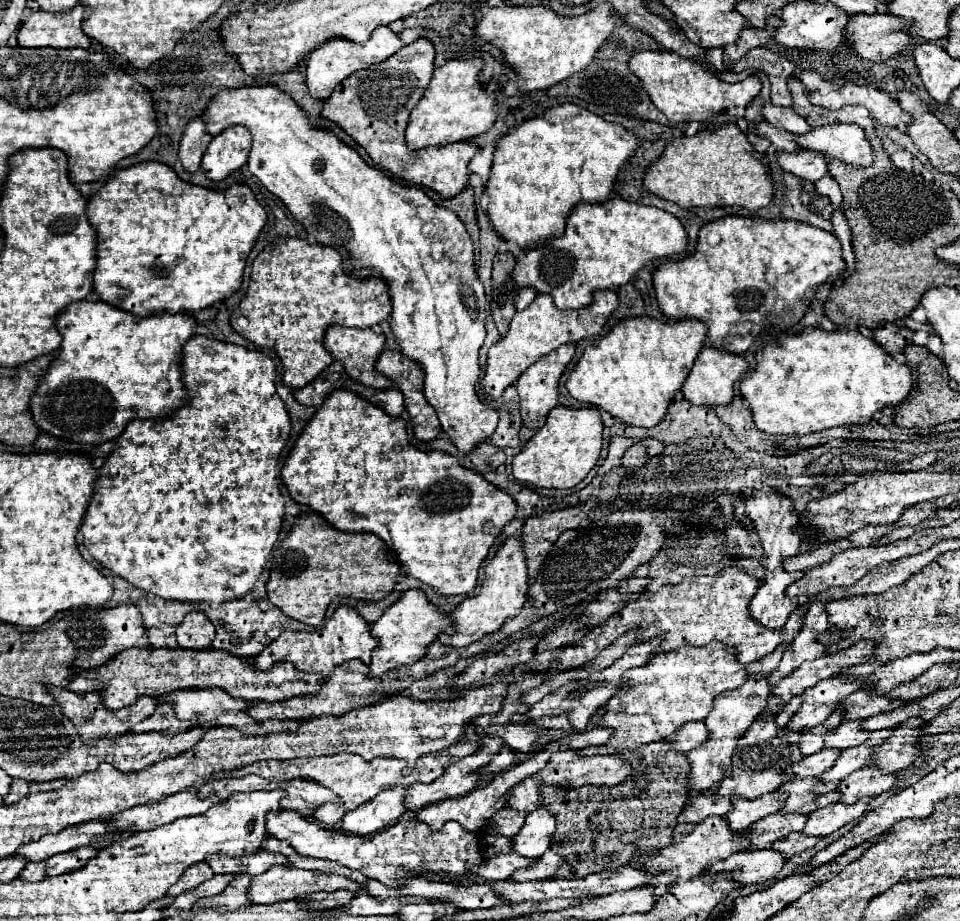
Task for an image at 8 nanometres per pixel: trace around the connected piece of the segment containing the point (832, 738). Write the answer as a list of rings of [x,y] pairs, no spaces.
[[[849,720],[849,722],[843,722],[839,728],[827,732],[825,736],[825,744],[829,748],[841,748],[841,750],[847,750],[847,748],[853,748],[853,746],[859,746],[863,744],[867,738],[869,738],[869,730],[863,730],[861,728],[863,720]]]

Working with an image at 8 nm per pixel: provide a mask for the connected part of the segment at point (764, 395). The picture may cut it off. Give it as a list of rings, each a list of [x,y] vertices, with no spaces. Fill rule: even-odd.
[[[805,328],[795,336],[781,336],[779,342],[765,344],[757,352],[755,370],[745,376],[739,384],[741,396],[749,402],[753,420],[759,430],[767,434],[783,436],[803,436],[811,432],[821,432],[843,424],[867,424],[875,412],[897,406],[903,402],[913,386],[913,376],[907,364],[897,362],[883,348],[865,338],[859,330],[835,330],[825,332],[823,328]]]

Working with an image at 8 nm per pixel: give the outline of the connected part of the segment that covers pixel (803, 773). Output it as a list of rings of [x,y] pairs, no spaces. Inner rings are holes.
[[[823,748],[821,752],[815,752],[815,754],[803,758],[801,762],[789,766],[787,772],[797,774],[799,778],[819,776],[819,774],[827,772],[835,764],[835,758],[839,758],[839,754],[841,754],[841,750],[827,750],[827,748]]]

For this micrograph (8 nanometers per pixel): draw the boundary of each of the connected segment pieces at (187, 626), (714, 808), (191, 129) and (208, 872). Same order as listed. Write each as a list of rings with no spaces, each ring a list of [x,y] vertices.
[[[189,612],[175,630],[181,648],[209,648],[215,638],[215,626],[205,618],[203,612]]]
[[[697,794],[683,808],[683,820],[697,824],[713,814],[723,816],[727,814],[727,810],[731,810],[731,798],[719,798],[715,794]]]
[[[201,116],[191,118],[191,122],[183,130],[183,138],[179,144],[179,160],[185,170],[195,172],[199,168],[201,156],[211,140],[213,136],[207,132],[203,118]]]
[[[199,862],[195,866],[187,868],[185,874],[183,874],[183,878],[179,878],[179,882],[171,890],[167,890],[167,894],[169,896],[177,896],[177,894],[181,894],[185,890],[193,890],[195,886],[199,886],[205,880],[211,880],[213,876],[215,874],[213,874],[211,866],[207,866],[207,862]]]

